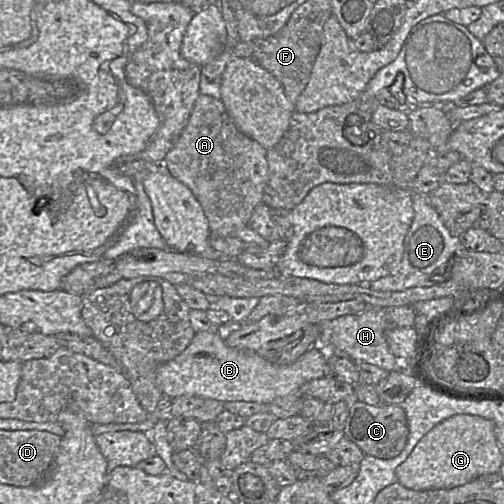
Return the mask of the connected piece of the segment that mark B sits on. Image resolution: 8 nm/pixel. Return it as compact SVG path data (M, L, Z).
M216 329L197 333L188 347L174 359L159 366L157 385L164 397L203 397L222 401L250 401L269 404L289 395L299 395L302 386L327 376L326 356L317 348L310 348L288 365L276 365L259 354L226 344Z

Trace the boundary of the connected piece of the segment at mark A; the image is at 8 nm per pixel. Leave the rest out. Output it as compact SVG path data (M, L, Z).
M199 94L188 123L174 147L167 153L162 166L177 180L185 184L201 204L212 235L227 237L246 226L254 209L263 203L263 192L268 182L267 149L241 133L218 97Z

